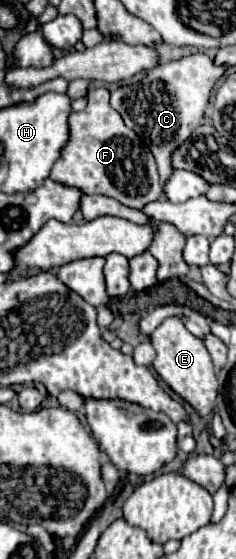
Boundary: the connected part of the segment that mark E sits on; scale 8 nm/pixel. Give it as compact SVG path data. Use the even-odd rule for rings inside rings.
M169 316L151 334L151 344L157 350L157 356L153 360L153 368L157 370L157 374L201 416L211 414L217 396L217 376L203 338L193 336L177 316Z

